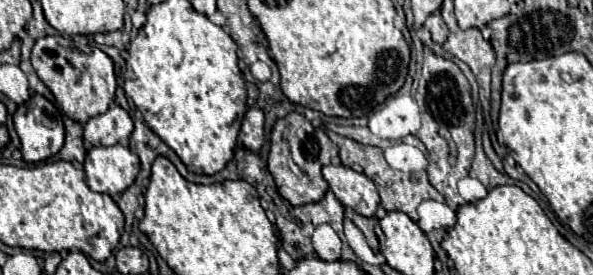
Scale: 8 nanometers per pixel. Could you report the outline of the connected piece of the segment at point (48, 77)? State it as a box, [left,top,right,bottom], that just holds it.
[31,35,117,125]

